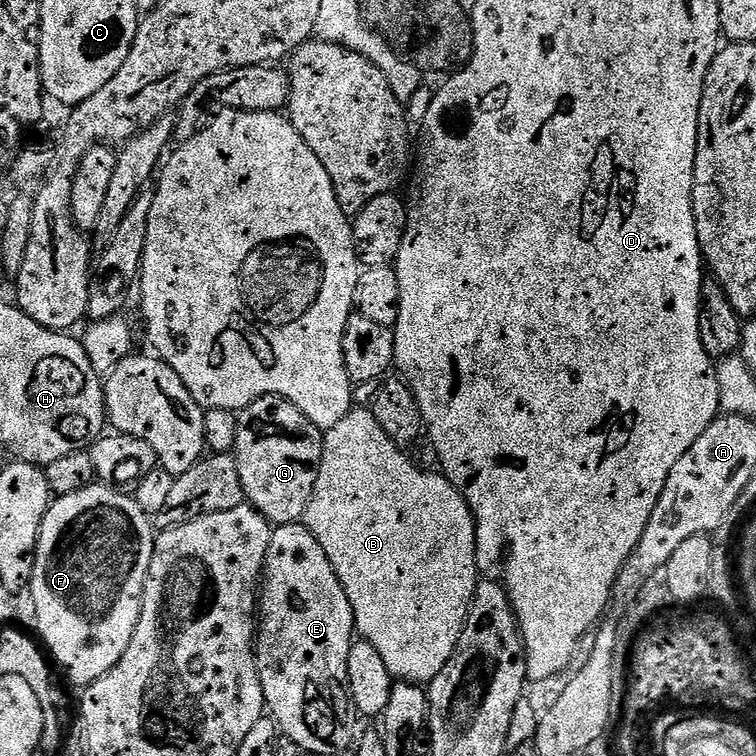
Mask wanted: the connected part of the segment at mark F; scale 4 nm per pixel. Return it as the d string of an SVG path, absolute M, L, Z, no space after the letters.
M93 482L88 487L78 490L76 493L56 496L49 503L46 514L42 518L40 533L36 539L36 561L34 562L32 582L30 585L32 608L36 611L36 628L40 631L41 636L39 636L39 639L46 649L47 655L55 663L57 660L64 667L65 674L74 683L80 684L79 686L93 684L95 680L102 678L102 674L109 672L122 658L122 654L126 654L126 650L130 646L130 638L134 638L134 630L138 626L138 618L142 610L144 587L146 586L146 578L148 577L150 562L154 554L154 546L156 545L156 536L154 535L154 531L152 532L151 522L148 521L151 520L149 513L141 509L131 495L123 496L122 493L115 492L114 489L107 488L106 485L100 483Z

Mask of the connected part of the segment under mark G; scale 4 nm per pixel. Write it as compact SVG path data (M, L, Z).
M263 396L254 401L249 408L239 413L237 422L237 440L234 459L238 466L238 478L244 487L247 503L257 508L273 526L295 524L303 521L304 512L314 494L318 482L318 470L322 466L324 453L324 432L298 410L289 400L281 396Z

